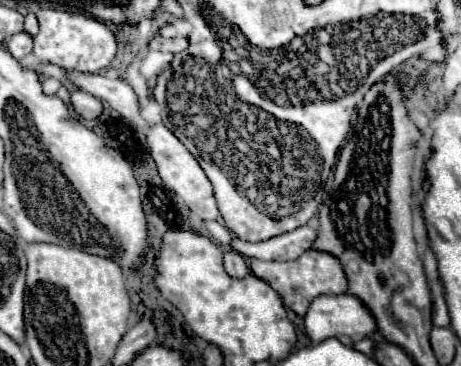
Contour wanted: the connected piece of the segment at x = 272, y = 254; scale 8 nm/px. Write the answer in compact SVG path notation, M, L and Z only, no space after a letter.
M301 226L297 230L285 232L281 236L269 238L265 242L243 242L239 238L231 238L231 248L243 256L259 258L259 260L275 260L275 262L289 262L299 258L305 250L311 248L317 230L311 226Z

